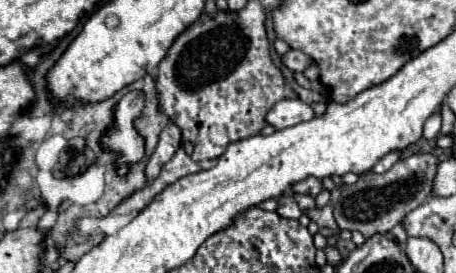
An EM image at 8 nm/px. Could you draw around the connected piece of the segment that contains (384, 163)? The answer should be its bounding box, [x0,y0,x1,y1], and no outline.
[373,149,403,173]

